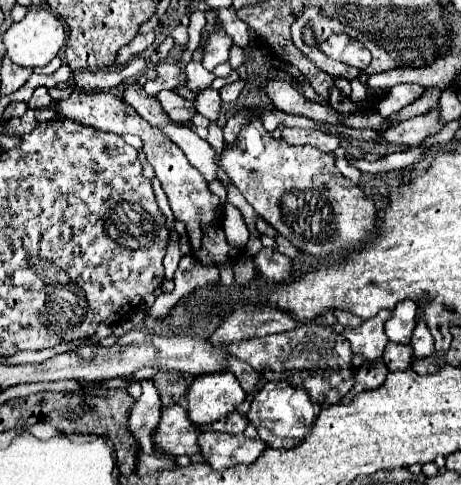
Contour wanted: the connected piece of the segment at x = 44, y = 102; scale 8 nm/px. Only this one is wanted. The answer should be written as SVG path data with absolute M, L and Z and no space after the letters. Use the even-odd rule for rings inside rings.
M39 86L39 88L33 92L33 96L31 96L31 100L27 102L27 106L29 106L29 108L47 108L47 106L51 106L51 96L49 96L47 88L45 88L45 86Z

